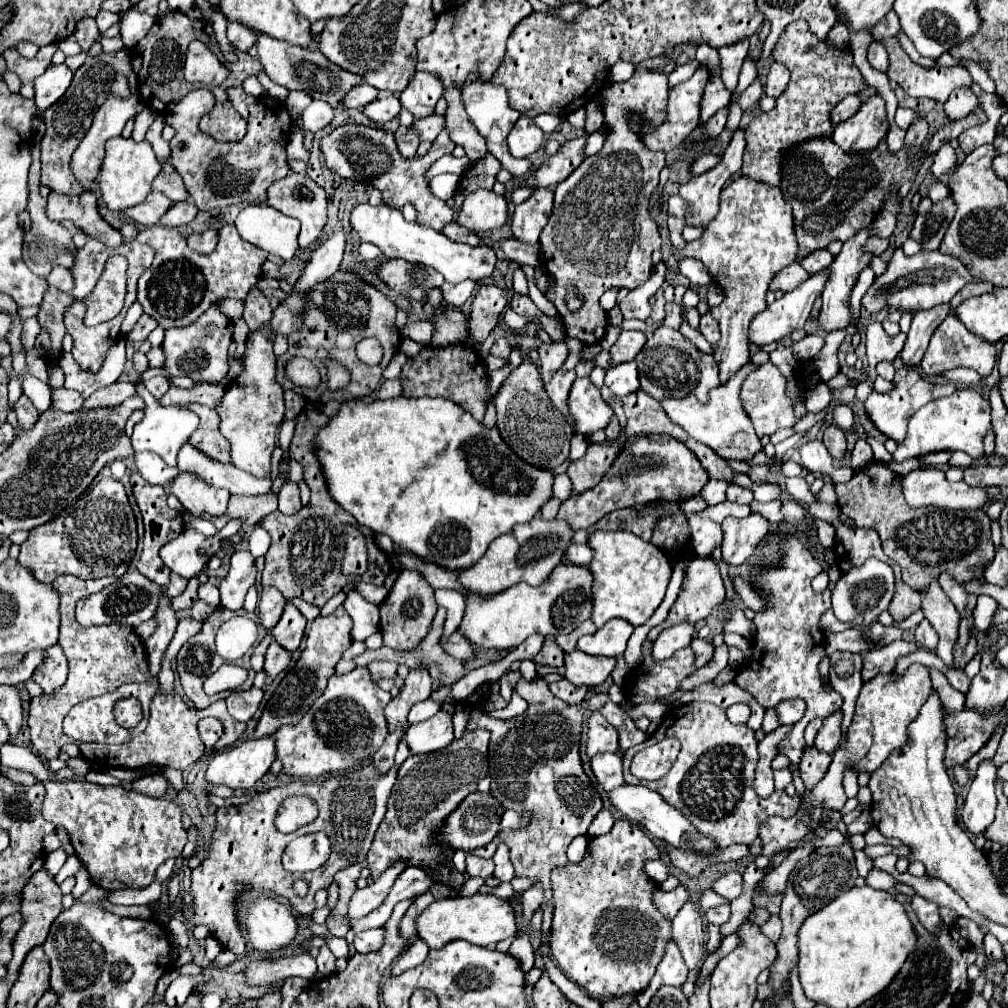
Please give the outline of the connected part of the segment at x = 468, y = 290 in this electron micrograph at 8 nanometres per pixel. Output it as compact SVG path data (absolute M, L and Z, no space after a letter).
M467 279L457 284L443 283L440 289L443 298L449 305L460 308L471 296L476 284L476 282Z

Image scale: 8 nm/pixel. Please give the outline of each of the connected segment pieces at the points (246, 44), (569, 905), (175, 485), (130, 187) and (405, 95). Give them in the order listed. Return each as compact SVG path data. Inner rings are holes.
M228 22L228 40L234 48L238 50L250 50L256 42L254 32L250 32L250 28L244 28L244 24L240 22Z
M624 818L616 820L616 822L614 822L614 828L612 828L608 834L602 834L602 836L598 836L598 838L592 838L592 844L594 844L594 842L596 842L596 852L588 846L586 852L584 852L584 858L582 858L578 864L566 862L564 868L554 868L554 906L556 906L556 908L554 908L550 950L552 956L554 956L554 960L558 962L560 970L562 970L568 978L574 978L574 982L576 982L580 988L584 988L592 998L614 998L614 996L622 996L622 994L628 994L628 992L638 994L638 992L642 992L642 990L648 986L648 982L652 980L652 976L654 976L654 972L656 972L656 966L660 964L660 960L662 960L662 956L664 956L664 948L666 948L668 940L672 940L672 922L670 922L668 918L664 918L664 916L658 912L658 908L654 906L654 902L652 902L654 892L656 892L656 890L662 890L662 888L660 888L660 884L654 882L654 880L646 874L646 870L644 870L644 864L646 864L648 860L658 860L658 858L660 858L660 850L656 848L656 844L652 842L652 838L650 838L648 834L644 834L644 830L642 830L640 826L636 826L636 824L632 824L630 820L624 820Z
M178 474L170 486L170 492L182 502L188 512L208 514L212 518L222 516L230 498L228 490L212 488L192 474Z
M112 138L106 142L106 156L98 176L102 200L110 210L126 210L136 204L142 204L152 192L152 182L160 174L162 164L158 162L150 142L134 142L132 138Z
M416 72L408 88L400 94L400 104L414 118L428 118L434 114L438 98L444 94L444 88L436 76L428 72Z

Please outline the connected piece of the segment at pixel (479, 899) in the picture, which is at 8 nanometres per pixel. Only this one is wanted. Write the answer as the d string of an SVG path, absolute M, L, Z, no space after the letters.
M474 894L468 898L446 898L436 900L418 916L418 936L430 946L440 948L452 940L466 940L478 946L494 946L504 938L518 936L518 922L514 916L514 908L508 900L490 896L490 894Z

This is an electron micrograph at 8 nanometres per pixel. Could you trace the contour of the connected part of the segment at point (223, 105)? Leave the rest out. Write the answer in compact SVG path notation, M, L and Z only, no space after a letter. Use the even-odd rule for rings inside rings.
M216 88L214 92L216 104L208 114L202 116L200 130L214 136L216 140L240 140L246 134L246 120L232 108L224 96L224 88Z

